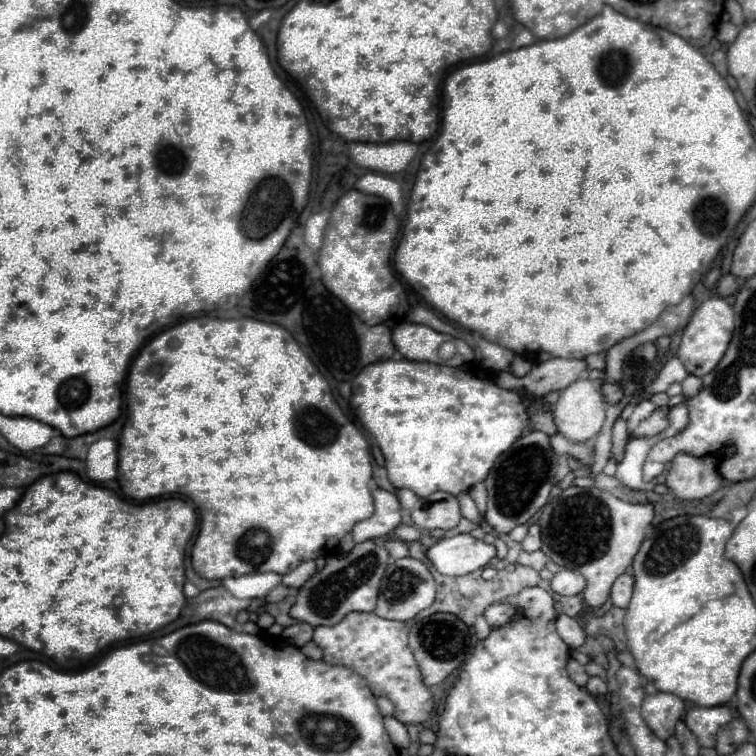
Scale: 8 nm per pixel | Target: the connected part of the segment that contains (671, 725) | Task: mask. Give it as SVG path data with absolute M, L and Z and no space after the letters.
M673 693L647 695L641 705L641 715L649 729L661 739L667 741L675 733L675 723L685 711L685 701Z

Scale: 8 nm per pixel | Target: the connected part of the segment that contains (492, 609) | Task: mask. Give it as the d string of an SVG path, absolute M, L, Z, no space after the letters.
M495 603L495 605L489 605L483 615L491 627L497 627L497 625L503 625L505 621L509 621L509 617L513 615L513 607L505 605L505 603Z

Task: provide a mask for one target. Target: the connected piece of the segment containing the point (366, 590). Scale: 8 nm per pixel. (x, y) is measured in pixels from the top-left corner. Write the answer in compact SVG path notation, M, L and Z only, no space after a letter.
M375 541L355 545L347 557L327 557L327 565L317 571L297 593L297 601L291 607L291 617L305 621L313 627L337 625L351 611L373 611L377 605L379 581L389 563L387 549Z

